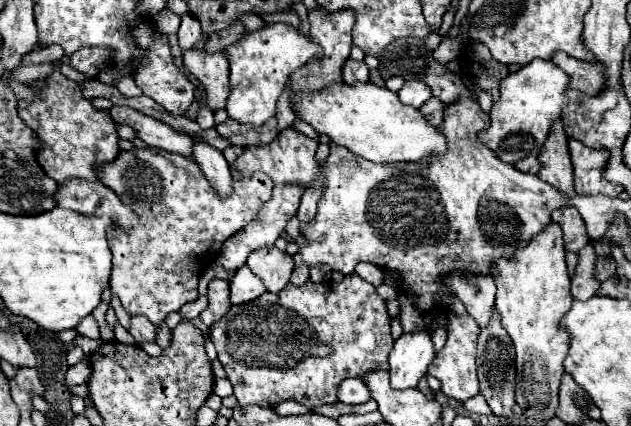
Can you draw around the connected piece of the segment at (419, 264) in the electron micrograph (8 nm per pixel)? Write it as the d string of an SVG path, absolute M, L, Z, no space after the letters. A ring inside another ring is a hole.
M464 98L448 106L444 110L444 126L440 126L440 132L448 142L448 152L444 156L430 158L430 162L424 166L426 170L420 170L416 162L388 166L374 164L366 158L360 158L358 154L348 152L348 148L344 146L330 144L330 156L322 166L326 184L322 198L318 200L316 220L312 224L300 226L302 234L308 238L308 244L292 256L294 266L306 264L308 268L312 268L324 264L342 274L352 274L358 262L370 262L383 270L396 272L400 292L406 294L406 298L418 312L442 312L448 320L448 340L432 360L428 374L440 380L440 390L446 396L460 402L478 394L476 340L480 328L476 326L476 322L472 322L464 304L444 284L444 276L452 274L458 268L474 274L490 274L490 268L498 258L514 258L516 250L528 246L534 234L542 232L552 222L550 204L568 204L568 198L564 198L548 182L542 182L538 176L520 172L512 164L500 162L500 158L496 158L496 154L492 154L488 146L478 140L478 132L488 128L488 122L490 116L484 114L474 100ZM442 294L448 294L452 298L452 304L442 304Z

